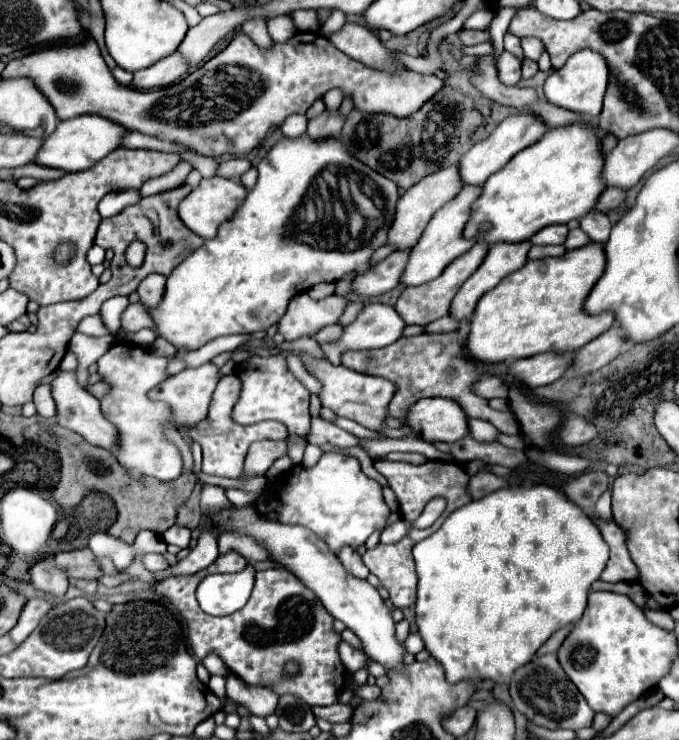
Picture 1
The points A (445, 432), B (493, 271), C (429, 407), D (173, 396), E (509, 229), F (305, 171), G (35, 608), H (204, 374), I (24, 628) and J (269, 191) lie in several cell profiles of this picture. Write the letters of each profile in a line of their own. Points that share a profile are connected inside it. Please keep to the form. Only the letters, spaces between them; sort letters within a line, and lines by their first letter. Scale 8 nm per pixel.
A C
B
D H
E
F J
G I

